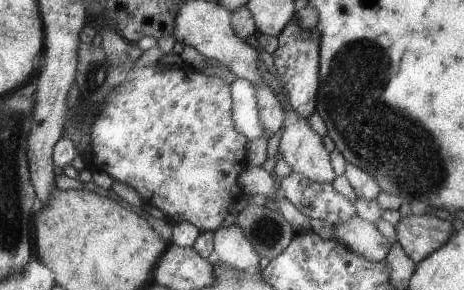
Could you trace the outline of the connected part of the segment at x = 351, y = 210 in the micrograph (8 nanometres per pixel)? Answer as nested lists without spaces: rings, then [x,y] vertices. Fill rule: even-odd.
[[[299,172],[279,180],[286,199],[310,219],[341,224],[357,216],[355,202],[349,202],[333,188],[333,182],[313,182]]]

